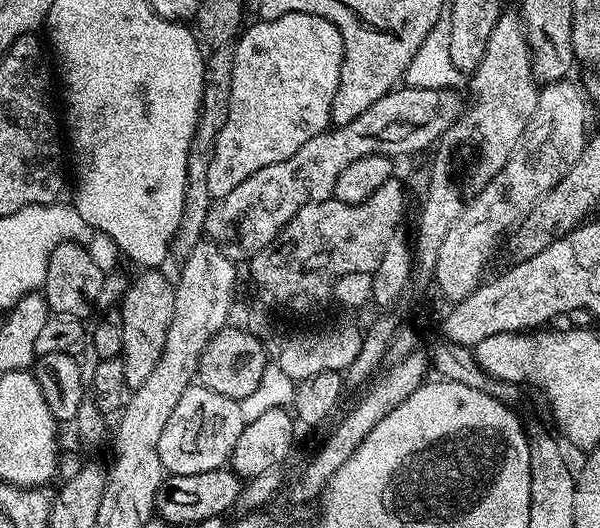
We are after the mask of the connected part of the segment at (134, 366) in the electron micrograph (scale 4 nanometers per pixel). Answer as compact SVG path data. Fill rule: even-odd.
M143 270L140 276L130 281L117 311L123 322L123 355L125 366L125 382L128 389L134 390L153 374L153 368L163 356L165 340L169 334L169 326L173 318L173 302L175 289L172 281L167 281L163 270Z

